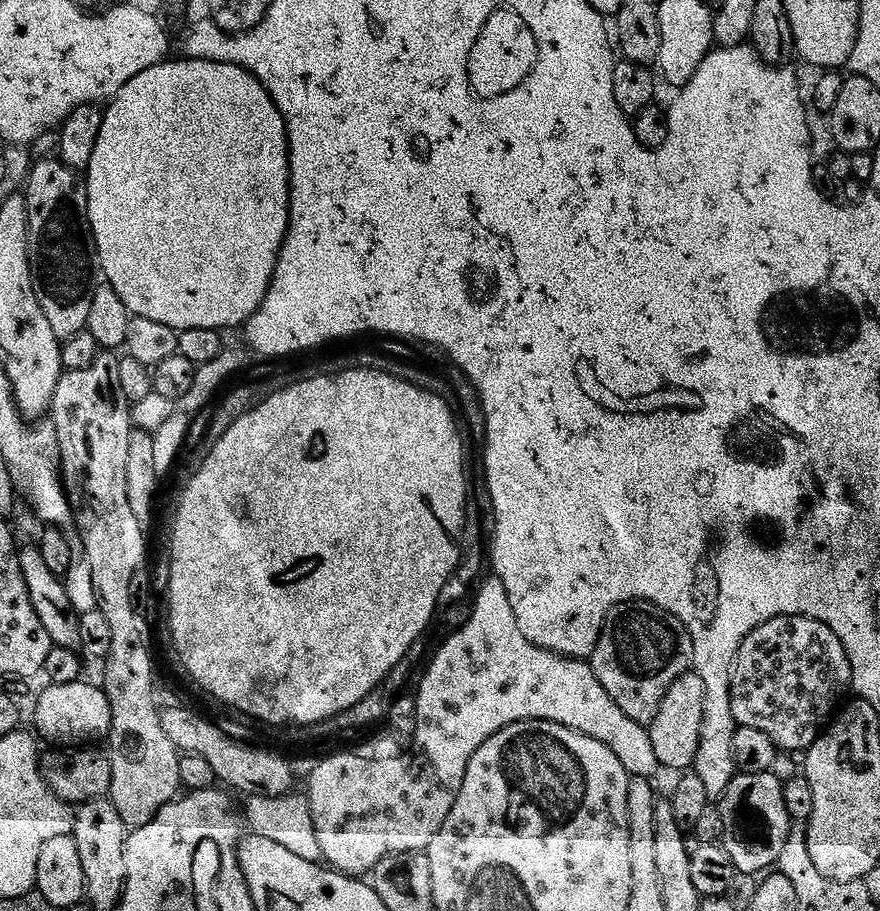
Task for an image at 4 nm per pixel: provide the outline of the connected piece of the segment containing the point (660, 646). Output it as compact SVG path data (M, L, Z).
M629 600L618 604L604 617L590 663L598 682L626 718L648 726L658 706L670 690L670 682L692 667L692 639L684 623L674 614L648 600Z

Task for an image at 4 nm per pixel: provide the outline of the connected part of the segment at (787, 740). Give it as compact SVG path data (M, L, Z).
M775 616L750 630L738 646L730 678L732 716L739 726L762 730L777 749L784 751L785 748L788 752L799 753L807 750L820 735L820 723L837 711L851 682L850 658L830 626L815 620L813 616Z

